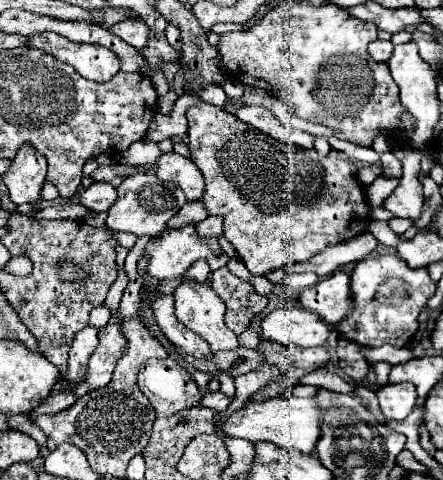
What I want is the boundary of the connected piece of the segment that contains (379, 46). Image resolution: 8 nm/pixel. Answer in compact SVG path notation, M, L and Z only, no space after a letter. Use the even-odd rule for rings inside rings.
M374 41L374 43L370 43L370 47L368 47L368 51L370 51L370 55L376 59L376 61L388 61L390 59L390 53L394 51L394 45L392 45L392 41Z

